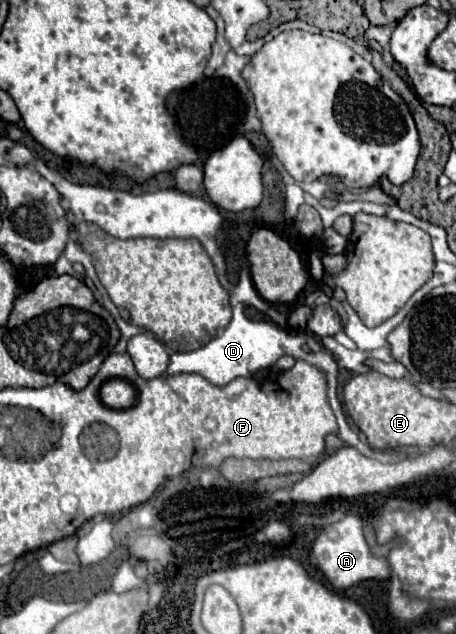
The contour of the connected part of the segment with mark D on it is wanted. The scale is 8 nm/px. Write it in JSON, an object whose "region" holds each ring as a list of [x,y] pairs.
{"region":[[[250,321],[250,323],[230,323],[216,339],[208,345],[188,351],[172,353],[168,373],[198,373],[210,383],[224,385],[236,377],[250,377],[260,369],[266,369],[278,361],[282,355],[294,355],[296,359],[304,355],[302,351],[304,335],[294,329],[282,329],[268,321]]]}

